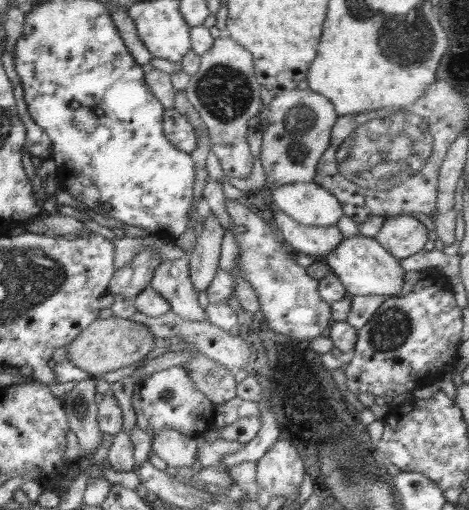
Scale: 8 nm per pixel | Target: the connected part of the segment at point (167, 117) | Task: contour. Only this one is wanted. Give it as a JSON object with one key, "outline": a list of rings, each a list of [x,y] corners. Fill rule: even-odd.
{"outline":[[[174,108],[166,110],[163,115],[163,131],[173,147],[191,154],[197,149],[197,134],[191,122]]]}

